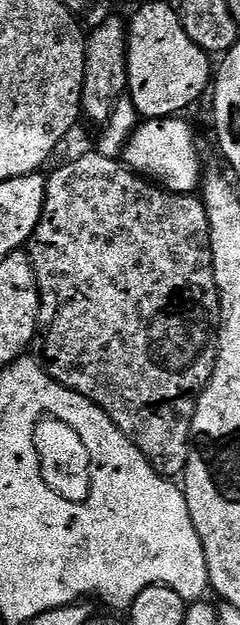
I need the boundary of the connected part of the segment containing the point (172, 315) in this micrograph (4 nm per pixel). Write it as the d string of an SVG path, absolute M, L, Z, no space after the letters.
M92 150L46 176L46 202L42 216L26 245L28 257L32 259L34 274L40 291L40 322L44 356L42 363L59 384L75 392L81 392L94 402L122 430L126 438L150 462L156 473L165 478L181 475L188 461L188 445L192 438L192 419L196 413L196 402L204 387L210 382L216 368L216 333L220 326L220 295L214 282L212 265L212 243L208 237L208 219L204 201L196 194L170 192L153 181L137 176L127 164L119 159L111 160Z

